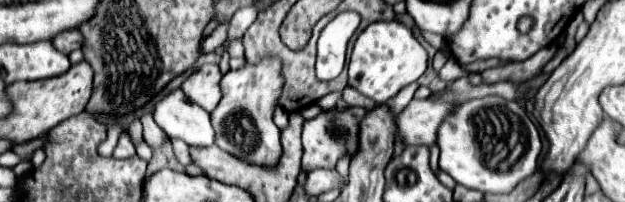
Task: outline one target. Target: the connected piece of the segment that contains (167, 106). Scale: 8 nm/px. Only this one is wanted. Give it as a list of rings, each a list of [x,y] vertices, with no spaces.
[[[182,89],[164,95],[154,109],[154,121],[166,131],[170,139],[182,139],[190,147],[214,145],[214,127],[210,113],[194,105]]]

